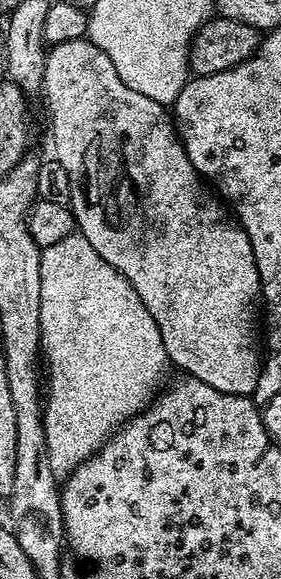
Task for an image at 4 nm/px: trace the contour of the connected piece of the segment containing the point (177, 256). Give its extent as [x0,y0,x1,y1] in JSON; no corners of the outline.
[42,38,262,396]

